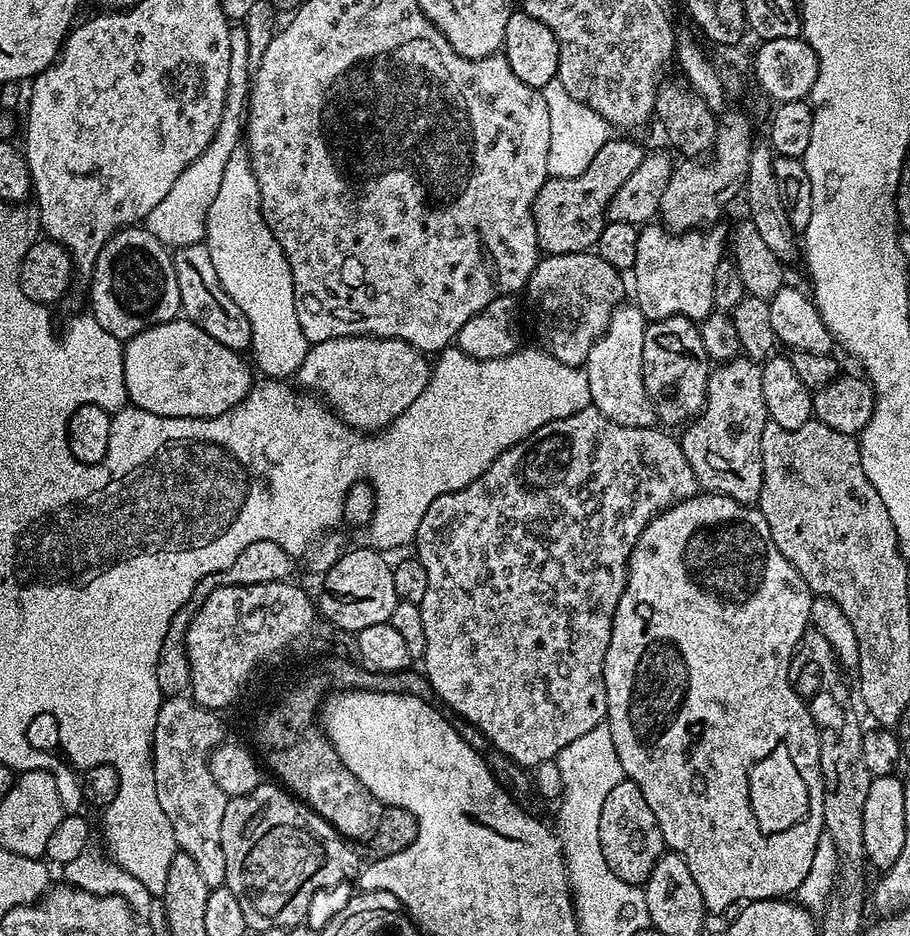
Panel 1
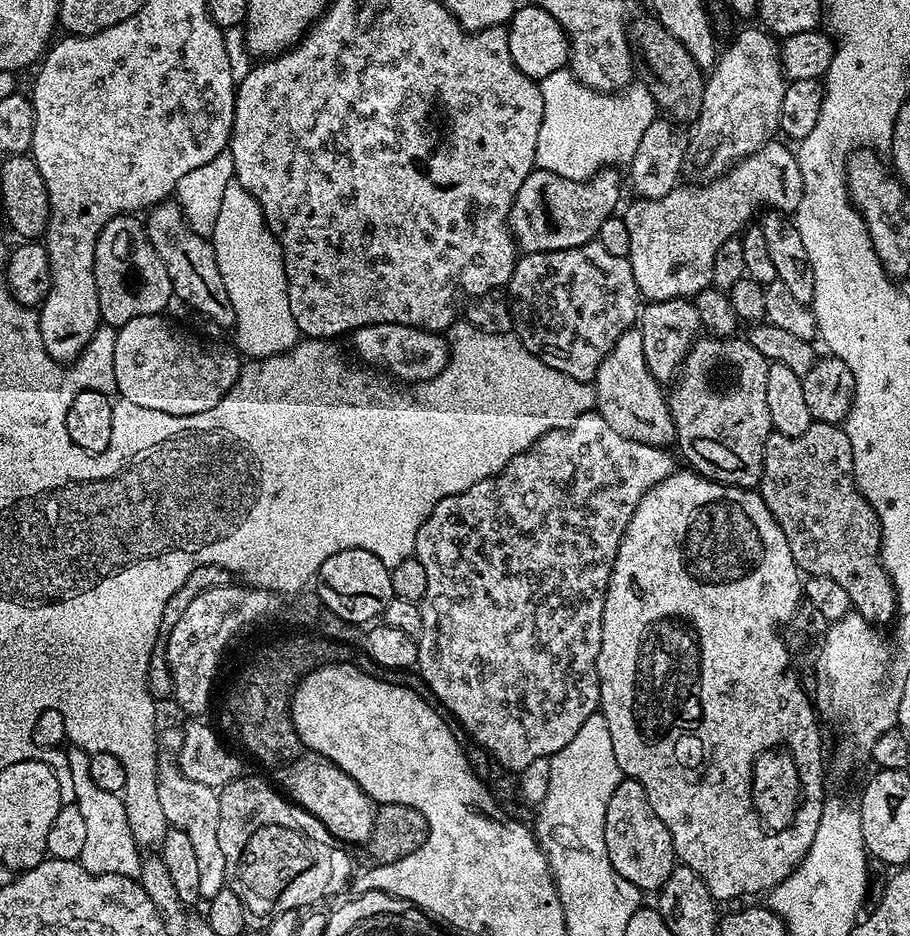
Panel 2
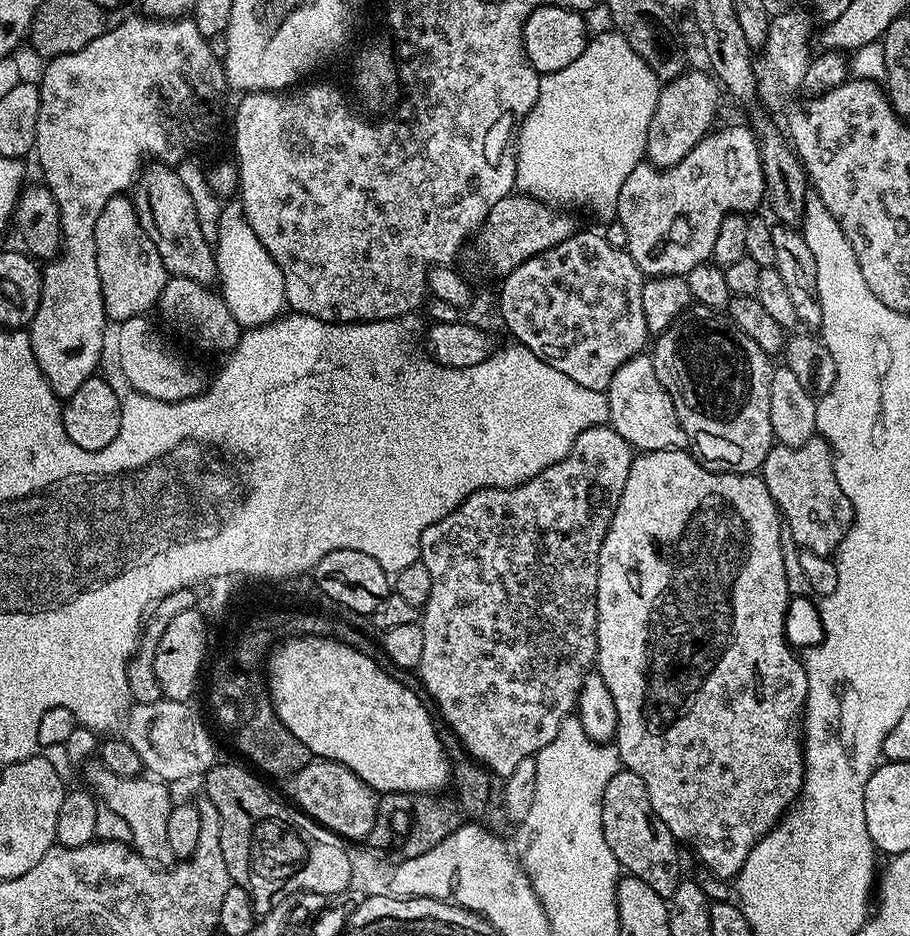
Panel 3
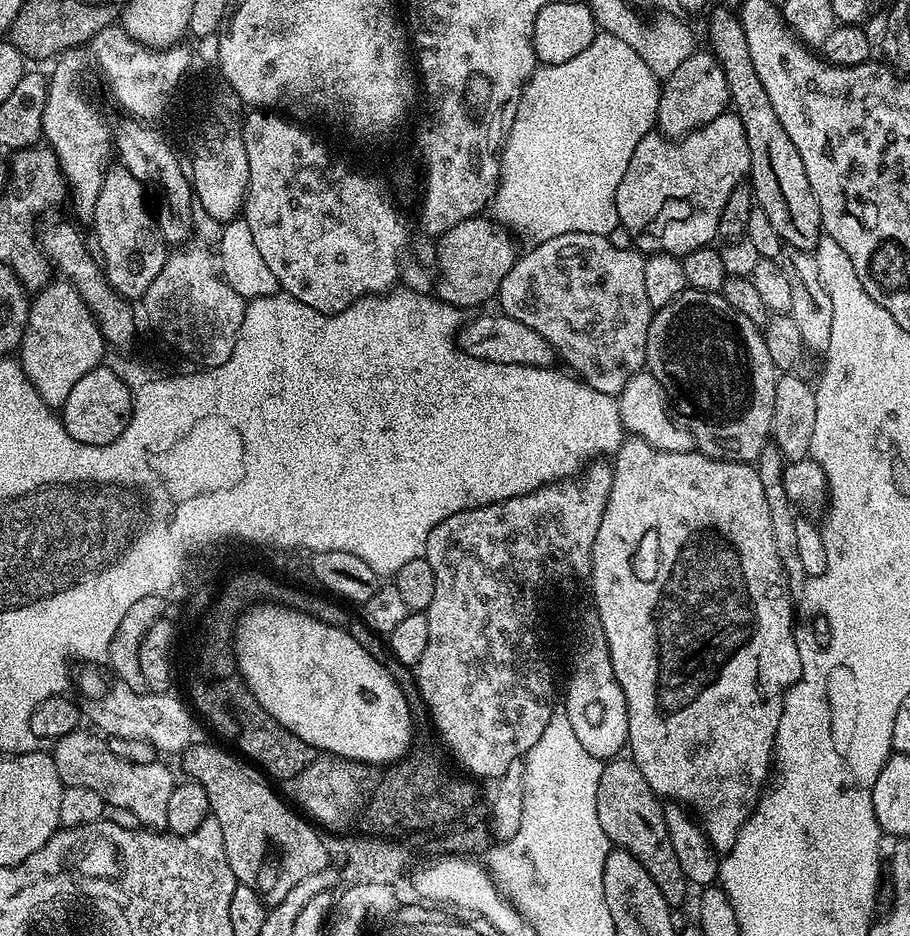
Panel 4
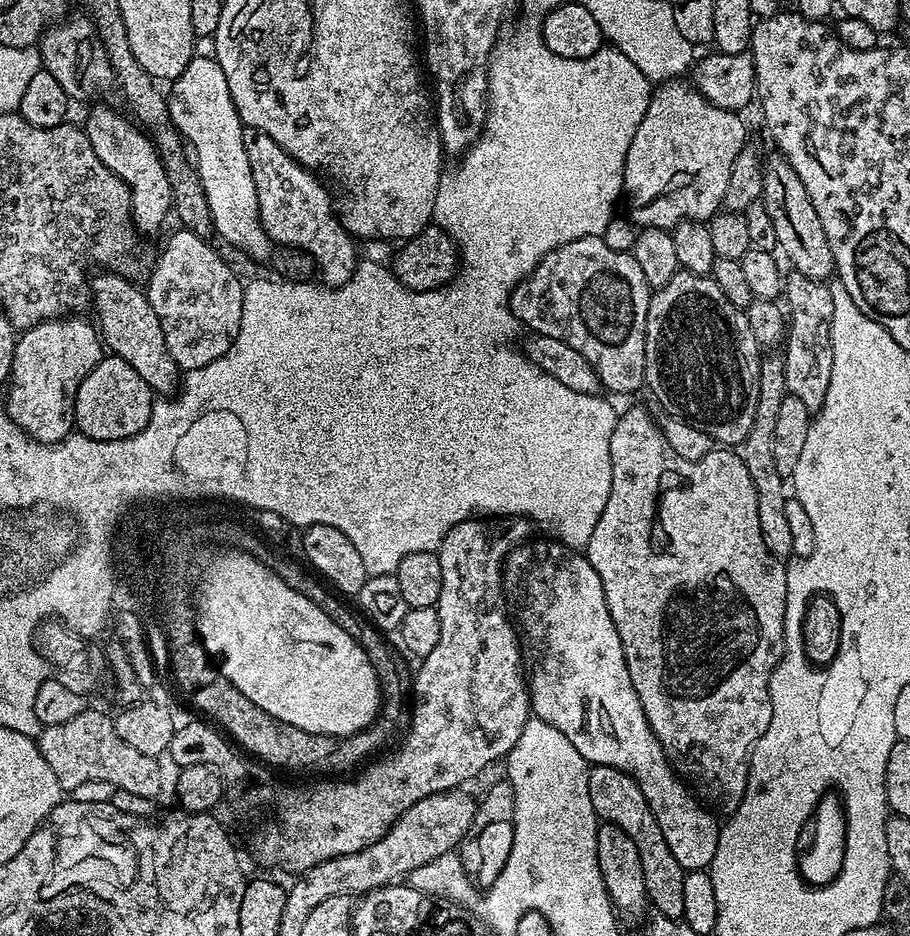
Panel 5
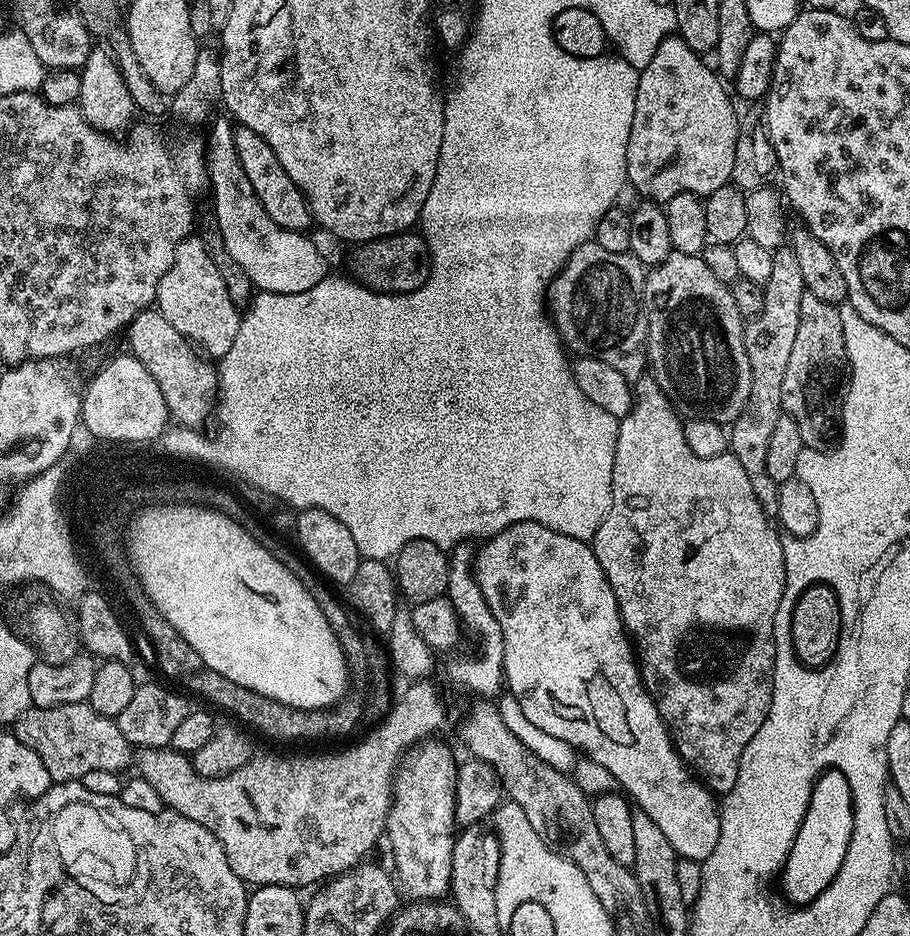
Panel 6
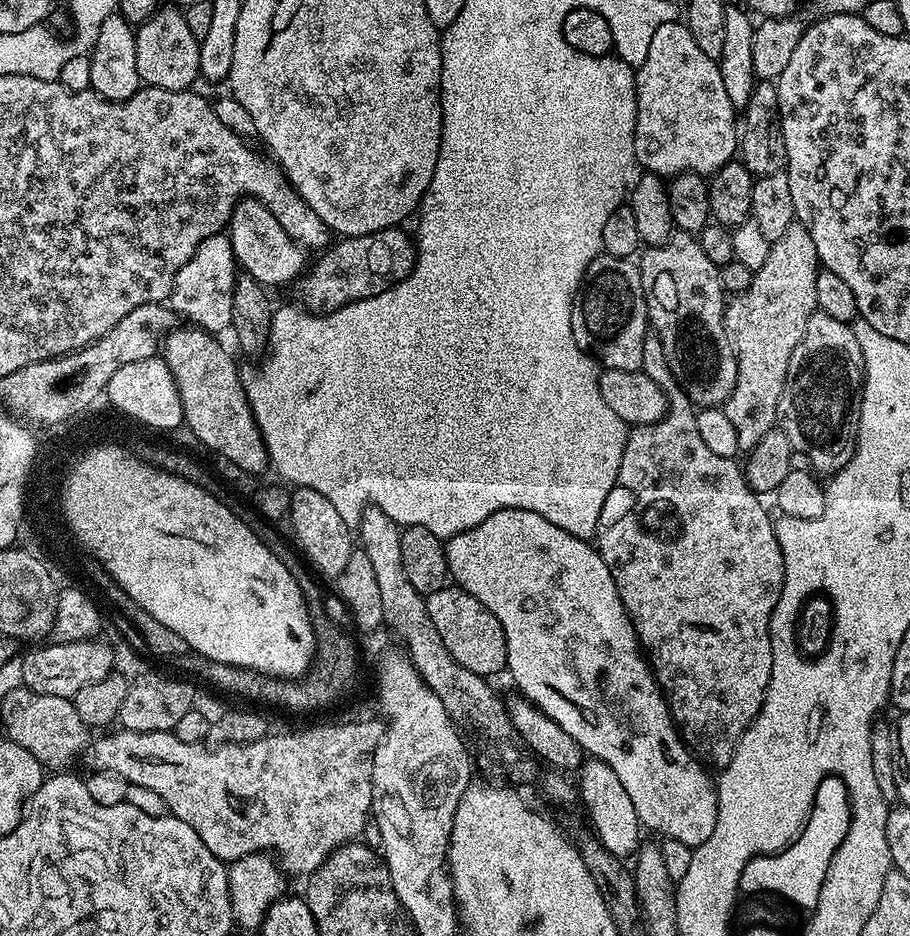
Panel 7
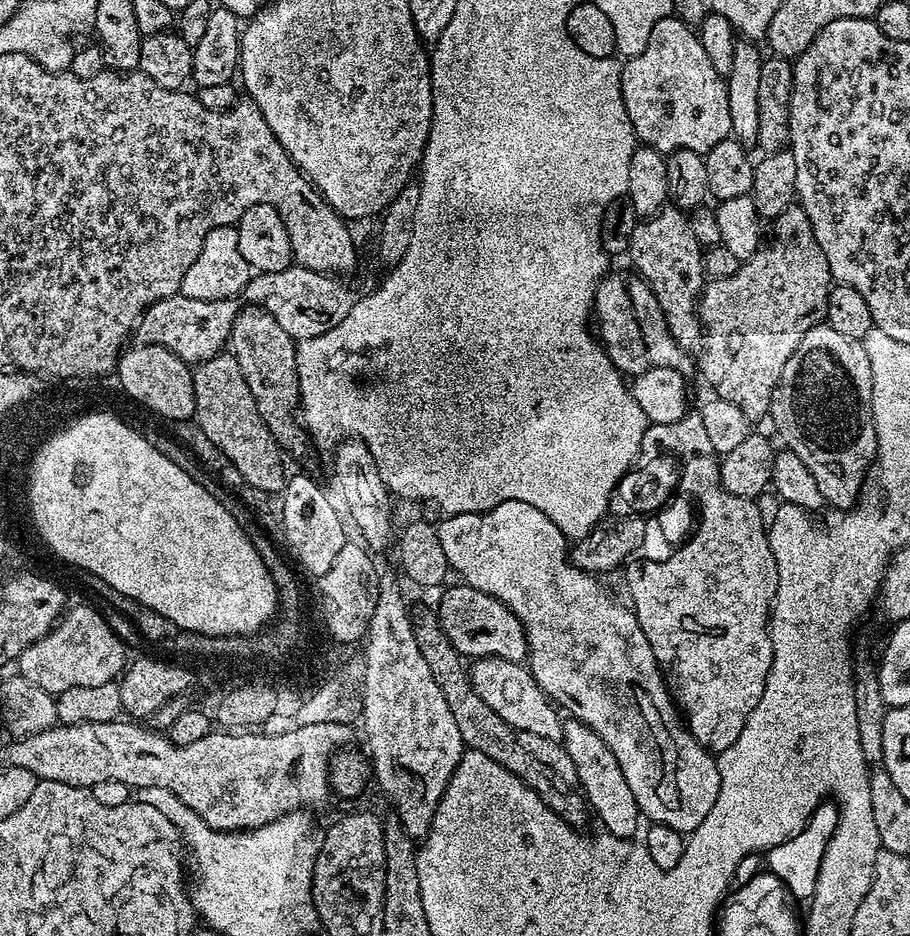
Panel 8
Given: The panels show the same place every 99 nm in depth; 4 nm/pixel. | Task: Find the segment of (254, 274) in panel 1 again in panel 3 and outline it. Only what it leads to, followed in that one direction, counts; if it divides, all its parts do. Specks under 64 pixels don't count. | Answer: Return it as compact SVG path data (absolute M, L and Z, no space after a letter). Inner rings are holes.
M232 200L220 211L214 251L218 266L218 291L241 329L260 328L277 319L285 311L288 299L284 289L282 270L249 226L239 201Z

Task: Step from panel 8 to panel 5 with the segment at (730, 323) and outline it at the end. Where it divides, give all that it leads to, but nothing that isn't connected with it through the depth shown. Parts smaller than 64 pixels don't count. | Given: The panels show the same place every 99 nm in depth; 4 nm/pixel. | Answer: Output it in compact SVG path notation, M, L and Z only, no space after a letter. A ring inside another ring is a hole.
M768 354L760 362L760 390L758 392L758 410L754 416L754 426L739 445L740 461L746 466L746 474L750 474L750 482L754 482L754 490L758 498L758 524L762 526L762 538L770 550L780 561L784 562L793 555L794 546L790 525L786 518L786 477L778 474L778 465L774 463L774 425L778 422L778 410L782 406L782 398L786 395L786 378L784 377L784 361L779 355Z

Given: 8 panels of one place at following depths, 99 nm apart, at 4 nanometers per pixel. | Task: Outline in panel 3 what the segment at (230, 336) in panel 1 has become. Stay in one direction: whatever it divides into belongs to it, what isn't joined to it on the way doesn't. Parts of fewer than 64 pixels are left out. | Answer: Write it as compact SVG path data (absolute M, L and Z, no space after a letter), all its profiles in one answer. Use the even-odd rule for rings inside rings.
M145 167L134 181L134 203L142 230L146 230L150 242L154 242L154 250L158 250L158 258L162 258L169 274L190 278L199 284L215 285L220 278L216 254L202 234L194 199L183 186L175 167L152 167L156 168Z

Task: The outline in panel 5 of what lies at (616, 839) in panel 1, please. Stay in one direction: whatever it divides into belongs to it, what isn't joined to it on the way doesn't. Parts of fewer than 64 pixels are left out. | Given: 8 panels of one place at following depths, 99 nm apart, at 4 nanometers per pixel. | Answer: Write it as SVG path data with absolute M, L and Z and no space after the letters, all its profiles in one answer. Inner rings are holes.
M594 764L588 770L588 785L590 802L599 819L614 824L626 834L630 834L634 847L638 850L638 859L642 862L642 878L646 878L646 894L651 907L666 918L680 920L685 870L678 866L678 858L674 858L674 853L666 843L666 838L658 827L658 818L654 818L654 810L650 810L646 794L642 792L636 779L614 766Z

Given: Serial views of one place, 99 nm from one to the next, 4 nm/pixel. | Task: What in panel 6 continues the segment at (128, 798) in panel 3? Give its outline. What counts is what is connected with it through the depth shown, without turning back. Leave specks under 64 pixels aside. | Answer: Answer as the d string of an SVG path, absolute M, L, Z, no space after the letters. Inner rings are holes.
M87 701L54 707L32 707L20 716L12 731L24 746L38 755L53 783L81 781L93 770L122 772L134 758L132 745L122 737L115 719L98 714Z

